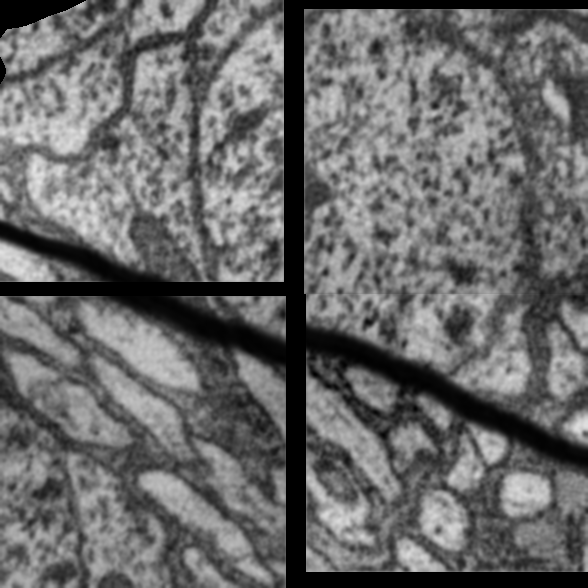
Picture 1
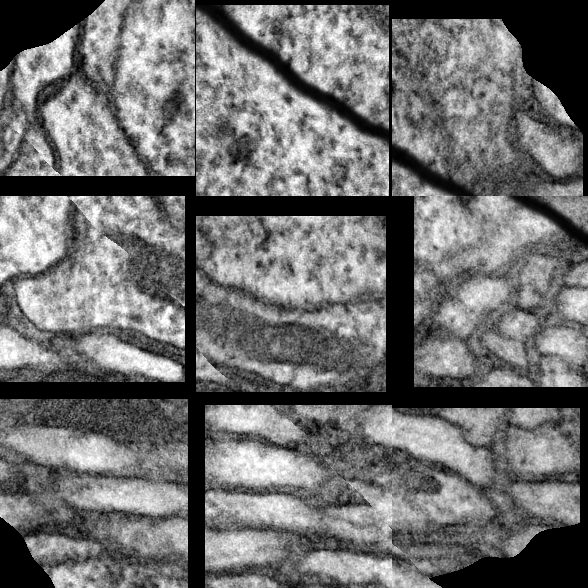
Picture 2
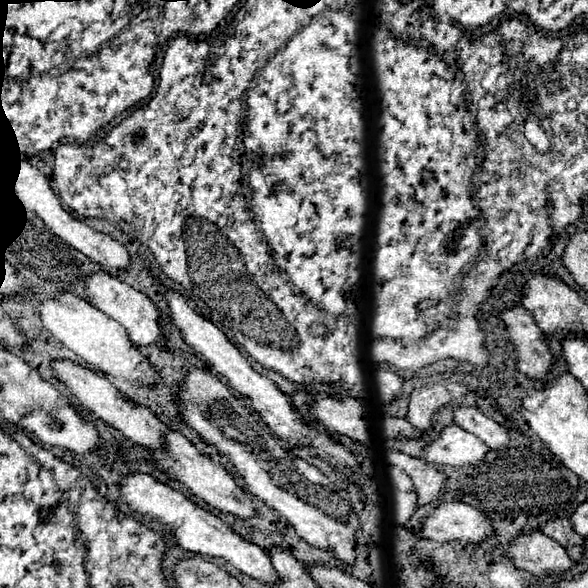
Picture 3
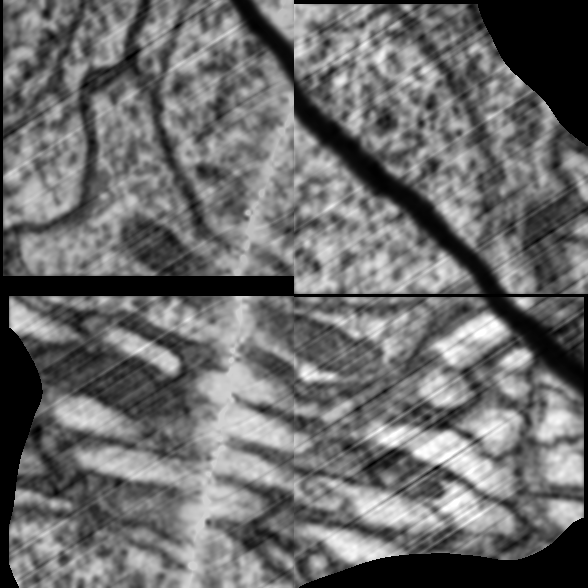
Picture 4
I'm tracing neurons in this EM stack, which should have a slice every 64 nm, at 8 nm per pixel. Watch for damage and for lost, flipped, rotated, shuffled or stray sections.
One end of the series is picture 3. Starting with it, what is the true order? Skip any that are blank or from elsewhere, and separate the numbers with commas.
3, 1, 2, 4

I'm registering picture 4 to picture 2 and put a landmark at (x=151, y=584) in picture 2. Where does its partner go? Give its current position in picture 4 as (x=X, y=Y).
(x=119, y=550)

